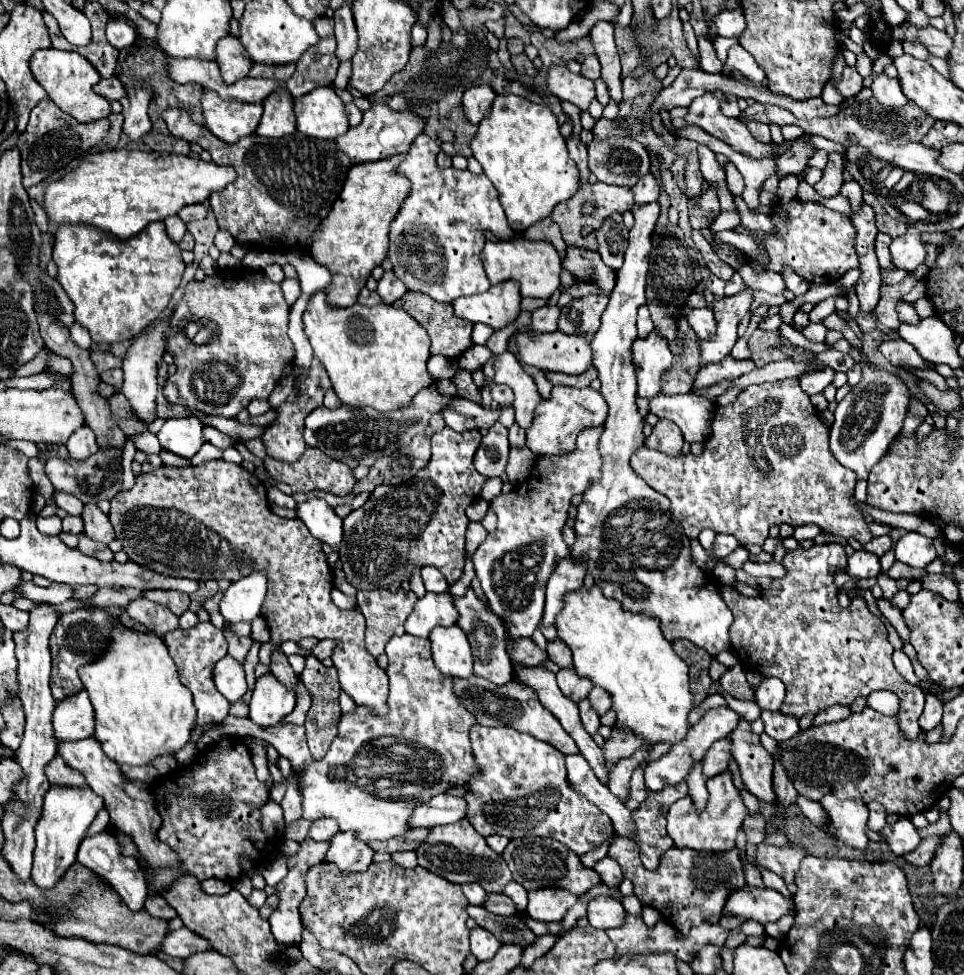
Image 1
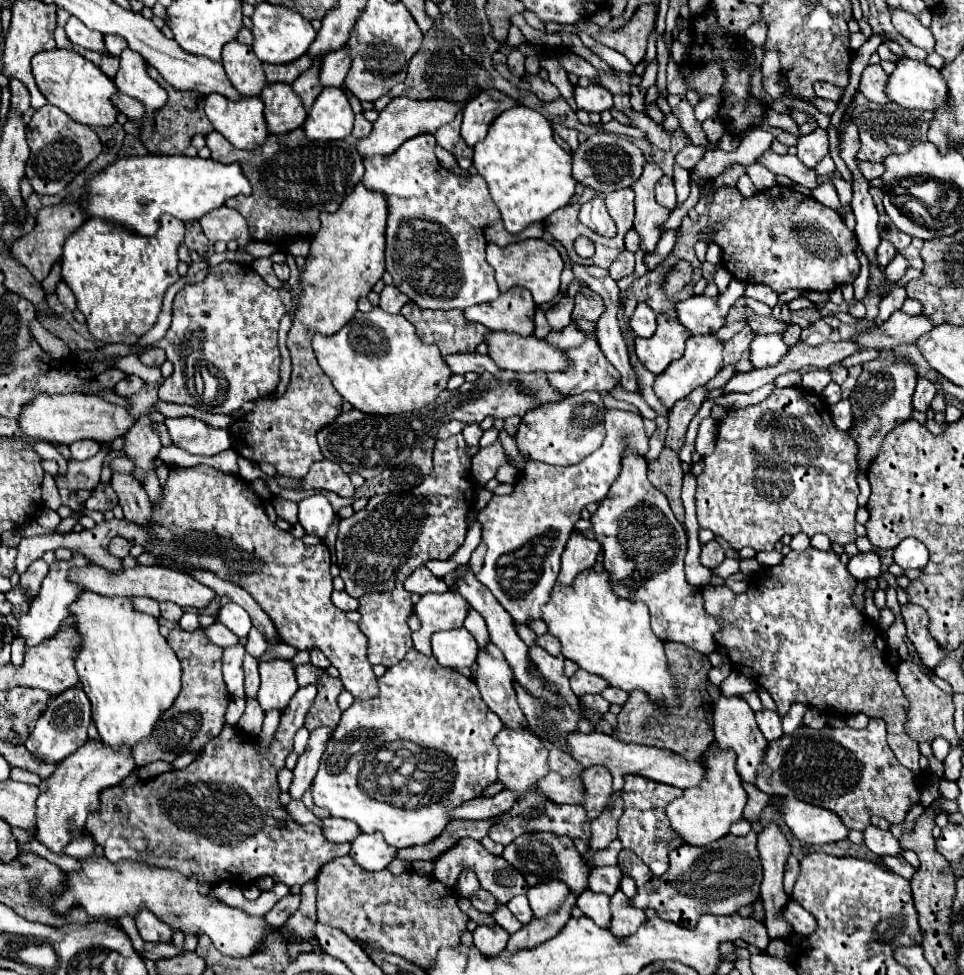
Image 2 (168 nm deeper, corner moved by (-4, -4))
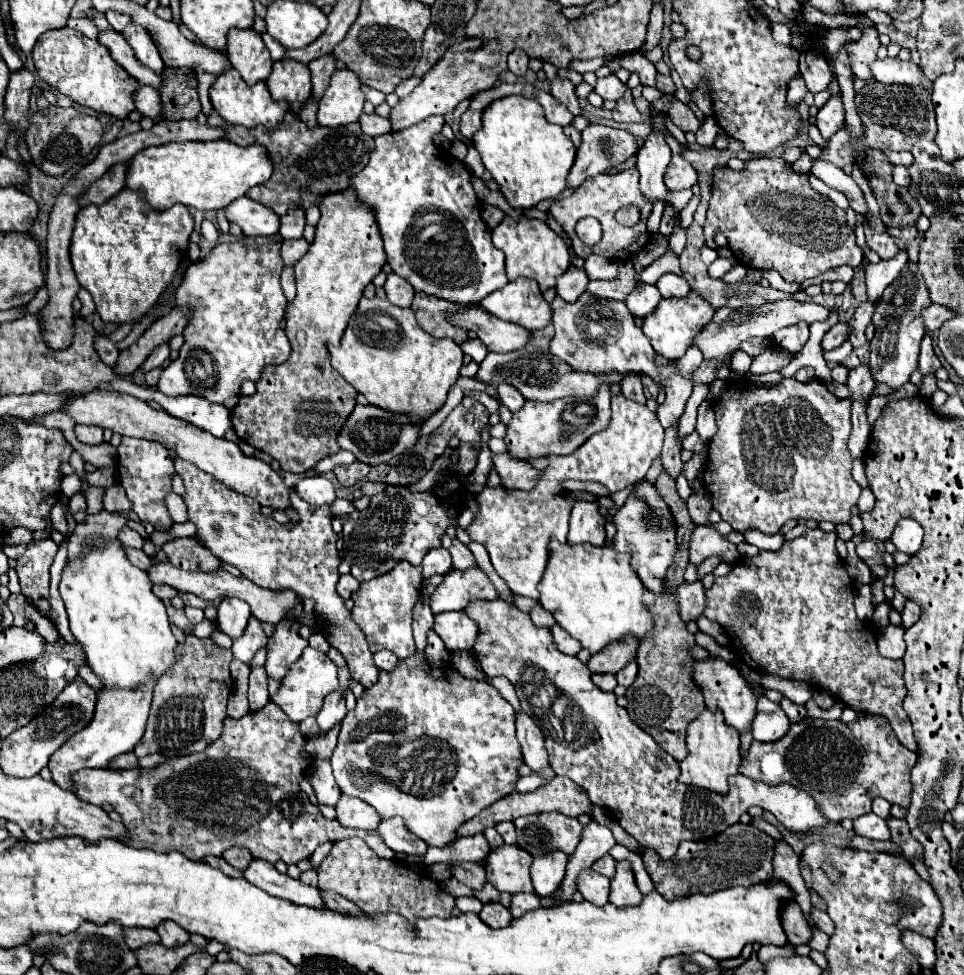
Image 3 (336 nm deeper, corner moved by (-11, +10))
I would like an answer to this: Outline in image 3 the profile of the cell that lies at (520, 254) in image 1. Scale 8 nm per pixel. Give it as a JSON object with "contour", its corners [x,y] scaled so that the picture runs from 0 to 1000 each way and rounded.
{"contour":[[[524,222],[522,228],[511,236],[511,250],[524,258],[524,271],[526,271],[526,283],[528,287],[536,287],[538,283],[547,283],[547,285],[555,285],[561,297],[567,297],[572,293],[576,293],[576,287],[590,275],[590,258],[588,252],[584,248],[582,242],[578,242],[565,228],[561,226],[551,226],[551,224],[536,224],[532,226],[530,222]]]}

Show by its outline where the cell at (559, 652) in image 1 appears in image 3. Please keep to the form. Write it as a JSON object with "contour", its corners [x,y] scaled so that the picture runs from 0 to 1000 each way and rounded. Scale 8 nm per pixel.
{"contour":[[[557,619],[551,628],[549,628],[549,632],[551,632],[551,636],[557,640],[557,642],[572,642],[574,638],[576,638],[576,634],[572,632],[572,628],[567,628],[561,619]]]}

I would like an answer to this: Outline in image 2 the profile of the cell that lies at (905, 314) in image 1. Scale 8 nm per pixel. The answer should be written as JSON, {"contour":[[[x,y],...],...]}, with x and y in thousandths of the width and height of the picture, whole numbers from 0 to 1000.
{"contour":[[[929,318],[917,332],[907,334],[900,341],[894,341],[888,347],[888,353],[894,357],[929,357],[934,353],[946,353],[950,347],[967,338],[967,330],[959,324],[942,324],[936,318]]]}

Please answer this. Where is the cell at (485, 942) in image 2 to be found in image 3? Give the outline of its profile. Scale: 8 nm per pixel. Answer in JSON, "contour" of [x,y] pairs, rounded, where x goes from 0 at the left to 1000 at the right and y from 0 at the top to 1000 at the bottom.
{"contour":[[[518,925],[501,927],[501,933],[497,935],[497,942],[509,952],[522,952],[522,950],[530,948],[530,944],[532,944],[528,933],[522,927],[518,927]]]}

